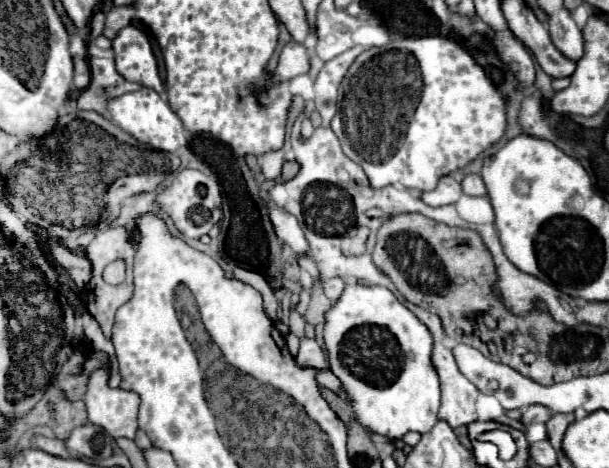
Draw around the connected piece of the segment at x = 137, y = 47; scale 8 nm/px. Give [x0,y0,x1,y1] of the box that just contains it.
[113,25,165,93]

